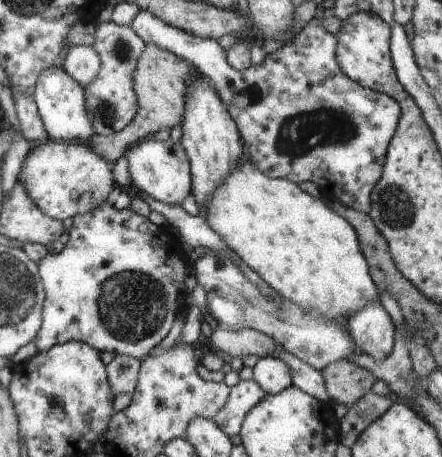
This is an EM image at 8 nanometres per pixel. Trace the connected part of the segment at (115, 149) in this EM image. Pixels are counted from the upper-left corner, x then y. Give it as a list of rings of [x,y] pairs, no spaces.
[[[146,45],[139,61],[137,61],[133,76],[135,95],[138,99],[137,115],[120,132],[115,132],[110,136],[94,134],[85,142],[99,157],[113,163],[120,156],[126,154],[132,146],[139,145],[139,142],[152,137],[157,131],[161,129],[172,130],[175,125],[183,125],[187,85],[201,77],[202,74],[188,61],[177,57],[170,51],[159,49],[156,45]]]

